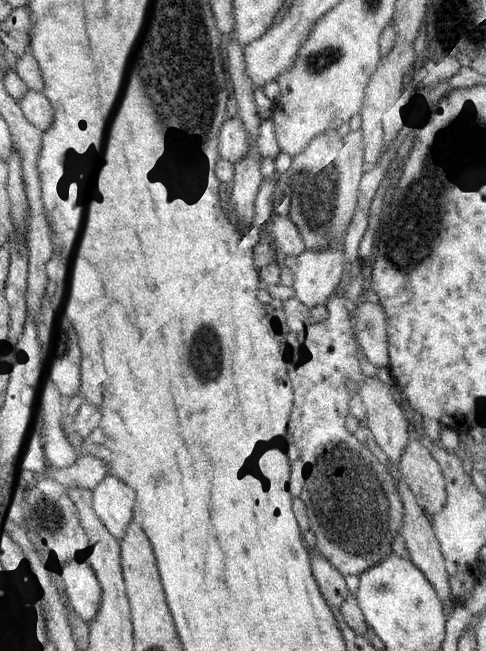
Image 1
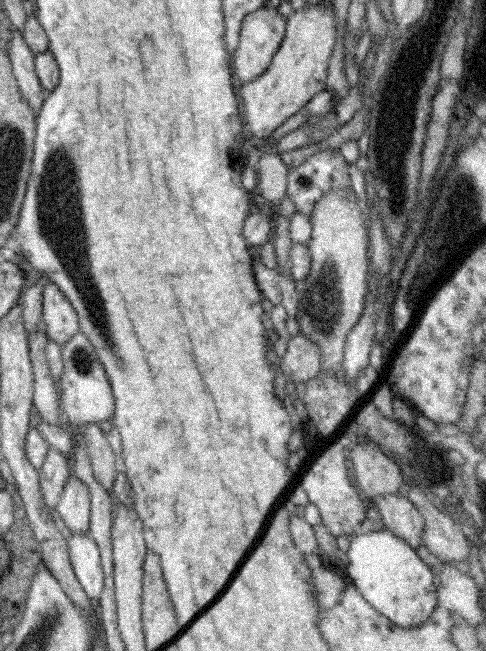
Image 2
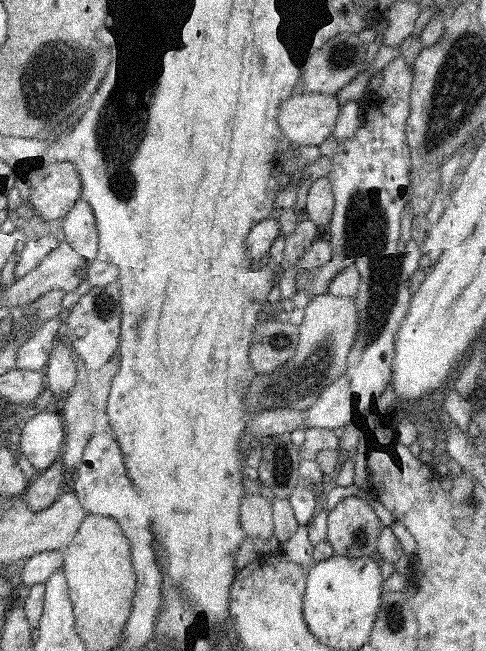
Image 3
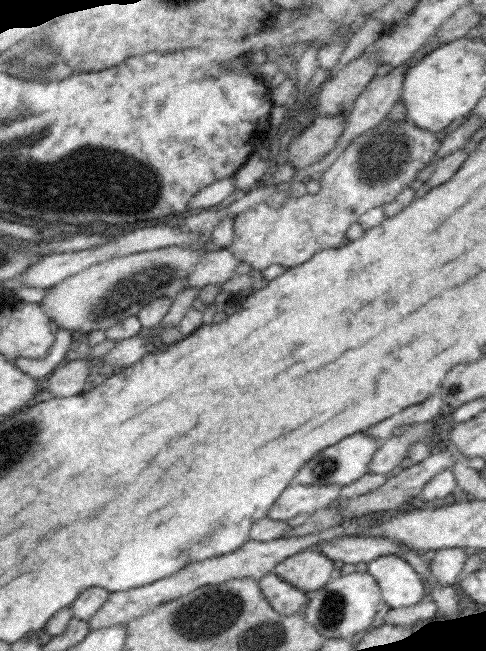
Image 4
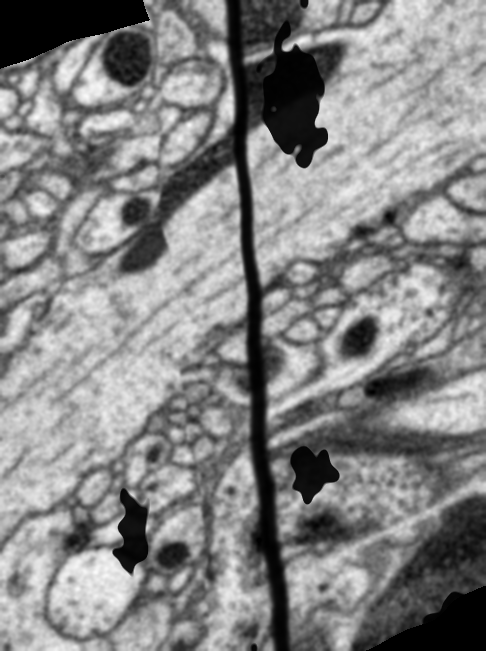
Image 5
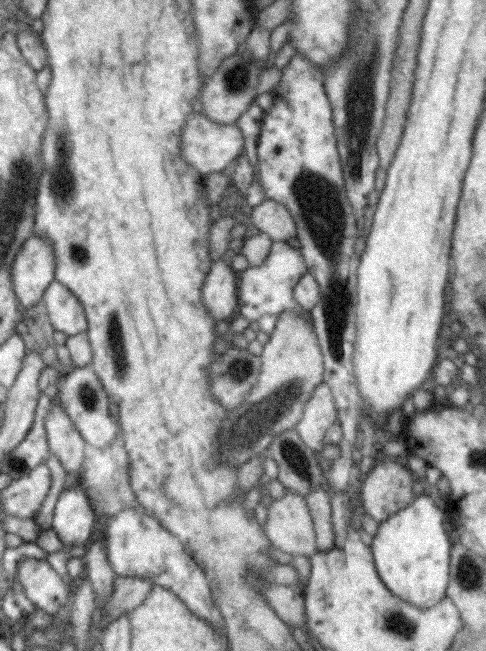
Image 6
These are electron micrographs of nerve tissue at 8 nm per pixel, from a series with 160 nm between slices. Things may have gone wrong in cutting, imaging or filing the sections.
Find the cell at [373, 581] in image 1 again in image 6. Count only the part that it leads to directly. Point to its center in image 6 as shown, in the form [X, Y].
[412, 552]

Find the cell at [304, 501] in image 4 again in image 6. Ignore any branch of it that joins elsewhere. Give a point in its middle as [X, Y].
[66, 312]

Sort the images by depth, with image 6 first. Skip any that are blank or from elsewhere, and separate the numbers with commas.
6, 3, 5, 2, 4, 1

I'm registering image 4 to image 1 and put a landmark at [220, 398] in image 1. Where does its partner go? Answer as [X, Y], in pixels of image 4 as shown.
[330, 319]

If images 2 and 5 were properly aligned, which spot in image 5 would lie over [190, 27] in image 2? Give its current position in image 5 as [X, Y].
[483, 124]

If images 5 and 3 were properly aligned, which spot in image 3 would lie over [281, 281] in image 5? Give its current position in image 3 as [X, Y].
[268, 245]

